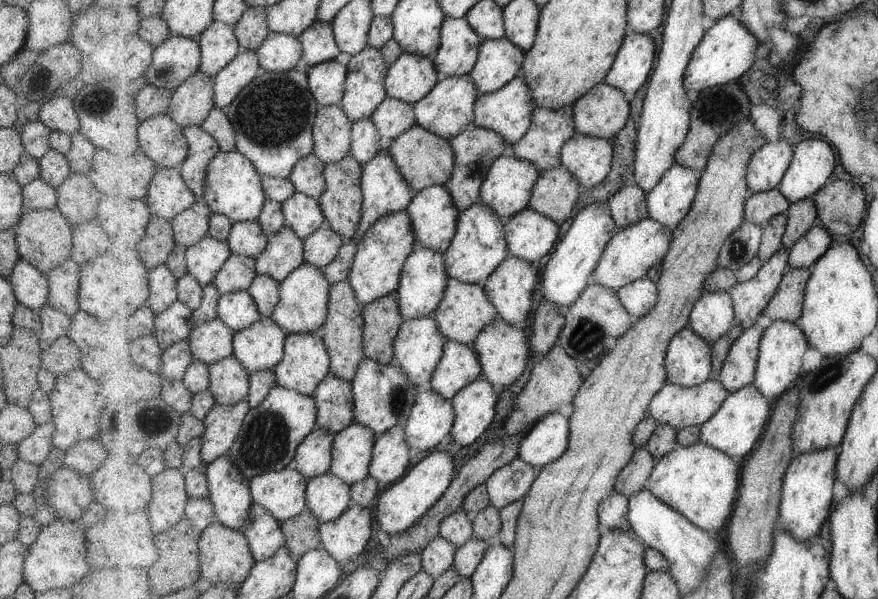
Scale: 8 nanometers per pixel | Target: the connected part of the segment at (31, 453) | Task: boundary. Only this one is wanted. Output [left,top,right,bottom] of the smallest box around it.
[15,420,54,465]

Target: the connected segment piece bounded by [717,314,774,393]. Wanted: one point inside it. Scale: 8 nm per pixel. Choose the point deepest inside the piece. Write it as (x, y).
(739, 370)

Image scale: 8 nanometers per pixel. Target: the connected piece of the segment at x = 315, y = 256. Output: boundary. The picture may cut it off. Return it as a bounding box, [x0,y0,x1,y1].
[305,226,346,269]

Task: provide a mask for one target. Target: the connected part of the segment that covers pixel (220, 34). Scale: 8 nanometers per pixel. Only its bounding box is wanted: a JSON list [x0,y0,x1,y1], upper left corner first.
[197,21,242,77]

